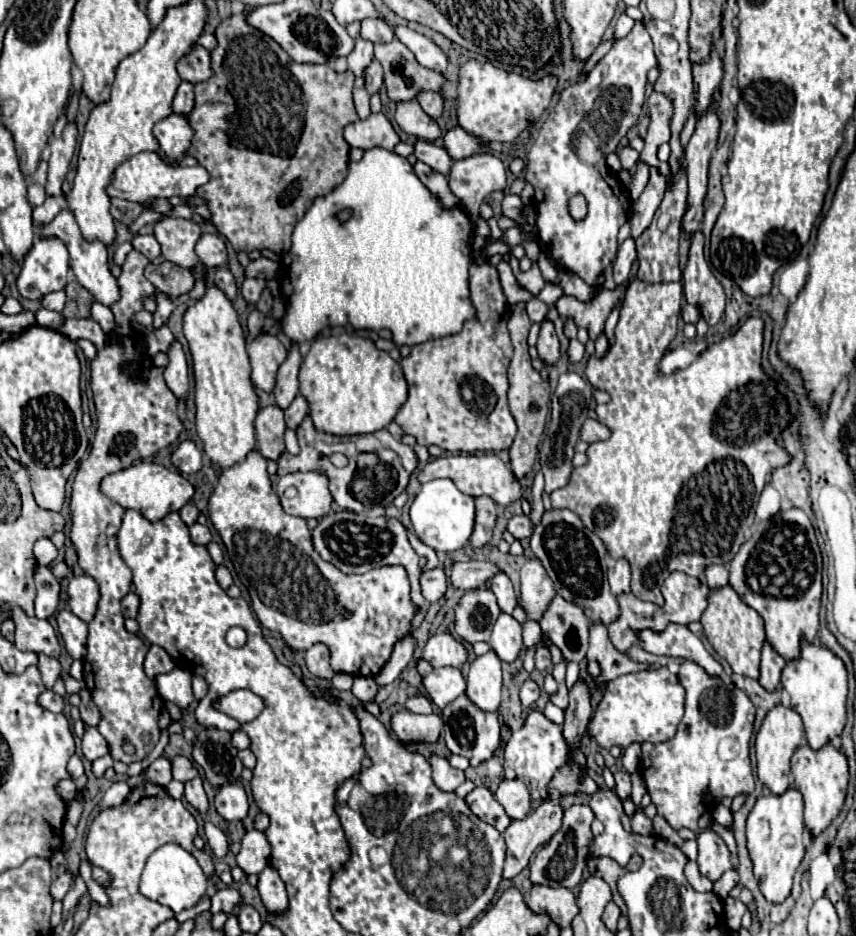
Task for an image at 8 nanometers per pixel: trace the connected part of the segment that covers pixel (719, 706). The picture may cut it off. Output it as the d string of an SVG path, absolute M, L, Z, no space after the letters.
M684 661L678 671L686 689L686 713L678 725L678 733L664 743L644 742L642 777L646 781L652 803L672 829L688 827L698 833L698 817L712 811L724 797L754 791L748 745L754 731L756 709L748 695L734 687L730 677L712 677L698 663Z

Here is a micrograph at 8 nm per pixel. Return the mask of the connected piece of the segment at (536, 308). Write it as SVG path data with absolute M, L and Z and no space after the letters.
M532 297L532 299L526 303L526 313L530 315L530 321L532 321L532 323L540 323L540 321L546 317L546 311L548 311L548 307L546 307L538 297Z

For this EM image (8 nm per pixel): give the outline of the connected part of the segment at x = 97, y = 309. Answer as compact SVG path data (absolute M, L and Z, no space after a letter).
M94 301L94 305L92 305L92 319L102 327L102 331L106 335L112 335L112 327L116 327L116 323L114 323L114 315L112 315L112 311L108 307L104 307L102 303Z

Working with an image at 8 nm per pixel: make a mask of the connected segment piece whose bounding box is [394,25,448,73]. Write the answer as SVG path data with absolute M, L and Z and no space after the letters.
M396 25L394 33L414 53L416 61L422 67L428 67L428 69L432 69L436 73L444 73L446 71L446 65L448 65L446 55L442 53L442 49L436 43L432 43L424 35L408 29L406 25Z

